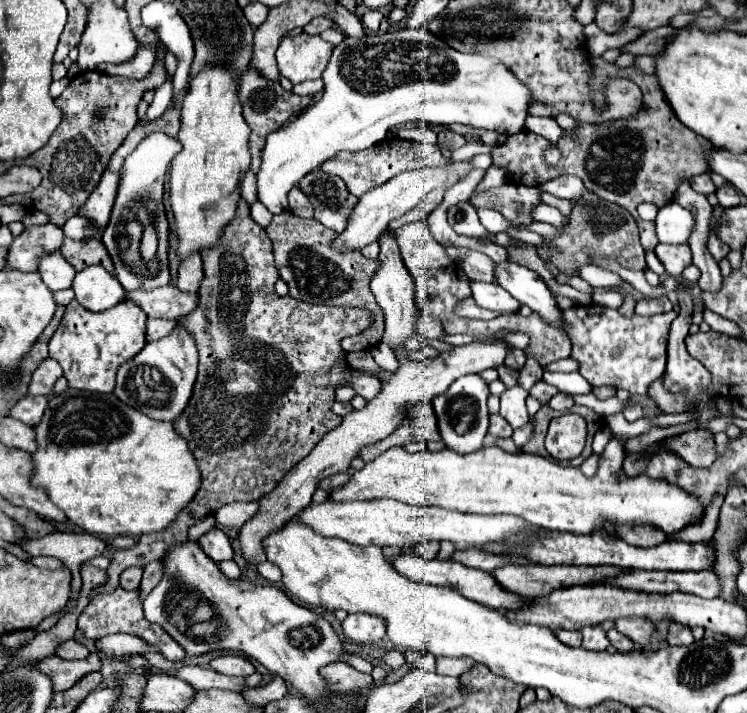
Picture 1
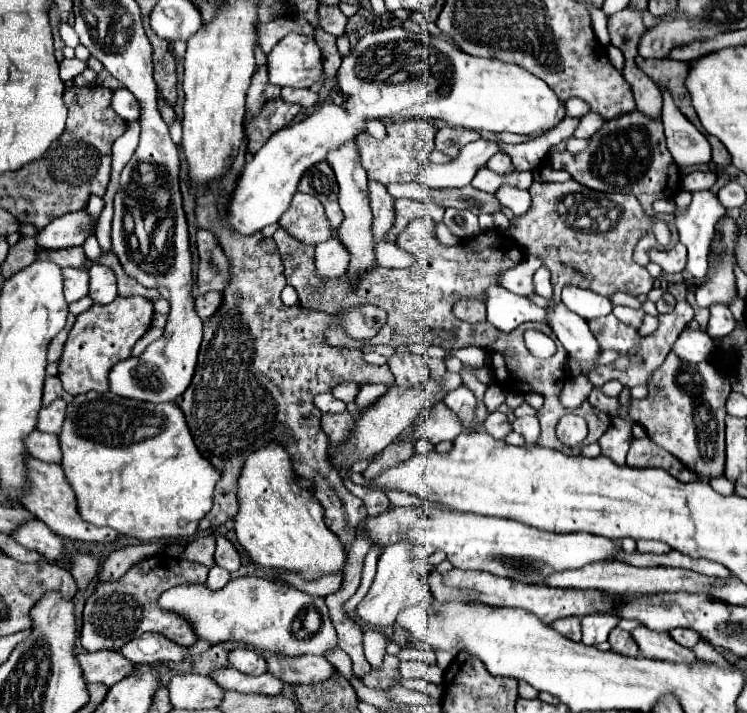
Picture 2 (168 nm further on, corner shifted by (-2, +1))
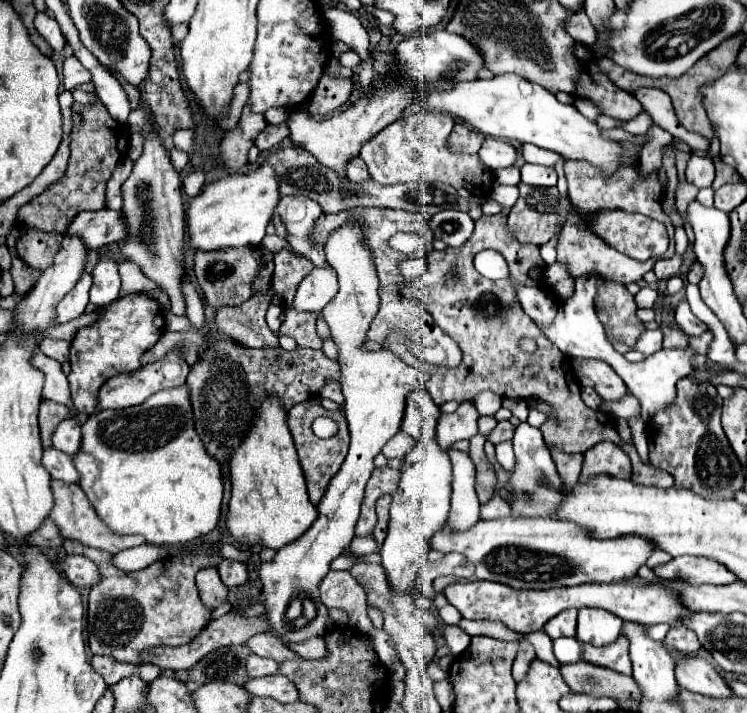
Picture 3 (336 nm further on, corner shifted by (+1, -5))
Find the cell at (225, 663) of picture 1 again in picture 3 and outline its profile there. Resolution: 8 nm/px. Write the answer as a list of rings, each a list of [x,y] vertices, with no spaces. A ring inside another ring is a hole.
[[[253,653],[247,657],[245,667],[247,667],[247,675],[249,675],[249,677],[273,675],[273,673],[277,673],[277,669],[279,669],[279,665],[275,665],[275,661],[265,659],[265,657],[259,657],[259,655],[253,655]]]

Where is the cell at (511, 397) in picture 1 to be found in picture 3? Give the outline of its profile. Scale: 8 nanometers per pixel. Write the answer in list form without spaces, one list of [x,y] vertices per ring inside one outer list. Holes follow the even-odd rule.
[[[521,423],[513,435],[513,447],[517,465],[511,477],[511,485],[517,495],[511,509],[517,517],[547,517],[547,513],[551,513],[551,509],[559,505],[559,475],[551,453],[541,437],[541,431],[537,427],[531,427],[529,423]]]

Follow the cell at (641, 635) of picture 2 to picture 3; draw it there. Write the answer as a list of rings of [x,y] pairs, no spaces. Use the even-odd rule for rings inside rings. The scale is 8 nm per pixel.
[[[681,657],[675,663],[675,679],[681,689],[701,693],[707,697],[727,697],[731,689],[715,667],[701,657]]]

